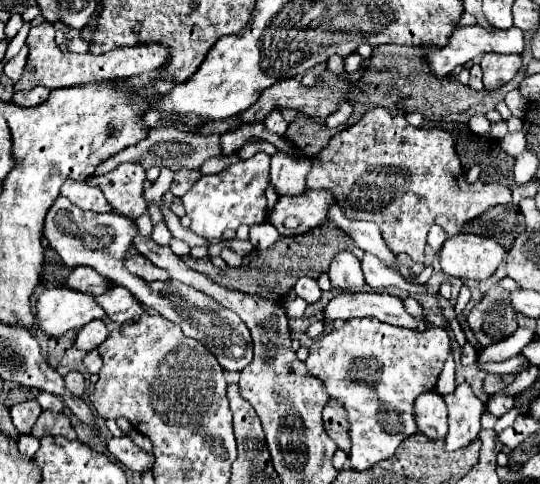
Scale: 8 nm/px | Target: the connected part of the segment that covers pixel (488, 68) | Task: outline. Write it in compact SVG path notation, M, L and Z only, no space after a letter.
M485 53L481 59L483 69L483 85L493 91L511 81L523 67L523 55L501 55L501 53Z

